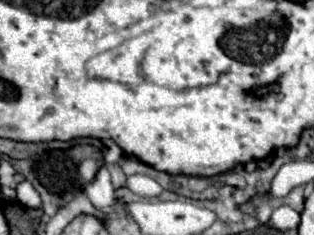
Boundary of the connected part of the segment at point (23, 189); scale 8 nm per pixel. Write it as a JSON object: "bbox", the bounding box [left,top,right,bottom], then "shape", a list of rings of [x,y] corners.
{"bbox":[16,181,42,209],"shape":[[[28,181],[20,183],[18,189],[16,189],[16,193],[18,193],[18,201],[24,203],[26,207],[32,207],[32,209],[40,209],[42,207],[42,201],[40,201],[38,191]]]}

